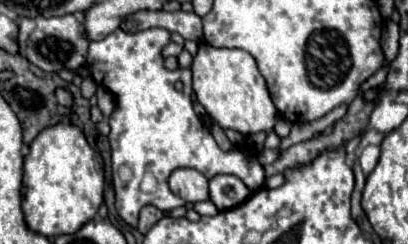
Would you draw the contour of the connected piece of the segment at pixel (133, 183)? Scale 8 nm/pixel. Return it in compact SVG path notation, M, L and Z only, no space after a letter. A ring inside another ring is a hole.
M149 28L137 34L127 34L123 30L115 30L109 36L105 36L99 42L91 42L89 44L89 56L87 56L87 66L91 70L93 80L101 80L101 86L105 86L113 96L115 96L115 108L109 116L109 144L111 144L111 158L113 158L113 186L115 186L115 208L117 214L131 226L137 228L137 220L139 220L139 212L143 206L157 206L159 210L173 210L174 194L169 186L168 180L173 170L177 168L195 168L201 174L205 174L207 178L213 178L217 174L233 174L239 180L243 180L243 184L255 192L261 188L263 180L265 180L265 172L263 166L259 164L257 156L253 152L245 152L239 148L233 148L231 152L223 152L217 142L213 140L211 132L207 132L207 128L203 126L203 122L199 120L199 116L193 110L192 102L192 72L190 68L167 70L165 68L165 58L163 58L163 48L171 42L171 34L163 28ZM181 81L183 87L181 90L175 90L175 82ZM151 174L156 180L159 180L159 188L157 192L146 193L141 189L141 183L145 175Z

